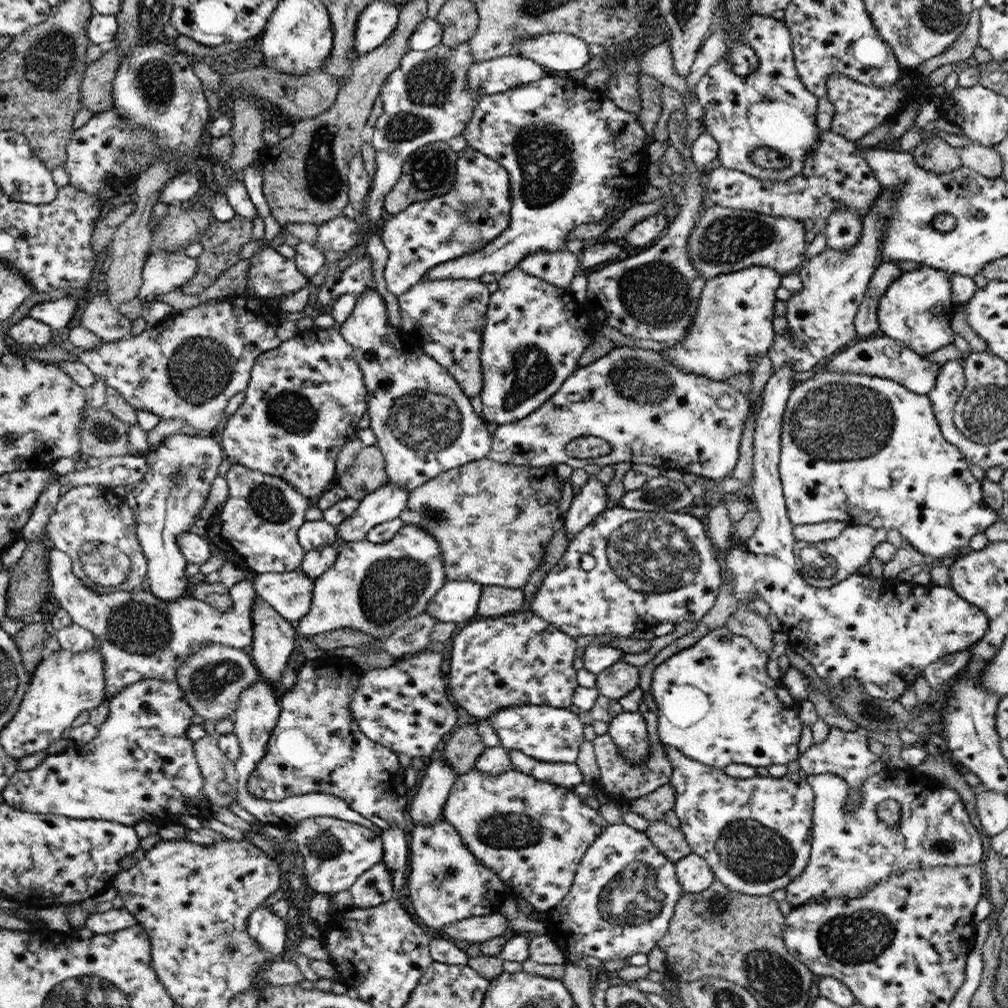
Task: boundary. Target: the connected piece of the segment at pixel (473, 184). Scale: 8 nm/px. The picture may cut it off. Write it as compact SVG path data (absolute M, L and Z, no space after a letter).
M467 146L458 153L456 180L457 184L446 194L408 206L385 220L378 231L388 249L384 280L394 296L422 281L433 266L481 250L510 225L511 185L502 165Z

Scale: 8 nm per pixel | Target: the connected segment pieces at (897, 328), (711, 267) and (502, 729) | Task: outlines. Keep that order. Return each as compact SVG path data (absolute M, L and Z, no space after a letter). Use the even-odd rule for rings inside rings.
M922 266L900 274L878 300L879 329L921 355L952 344L955 334L950 322L960 308L952 302L950 286L949 273L942 269Z
M706 204L689 239L689 252L696 271L711 279L751 266L776 269L784 275L795 272L805 260L806 227L792 218L776 218L750 210L731 210Z
M514 705L497 710L487 720L504 748L509 751L518 750L544 762L576 762L578 746L585 740L585 725L569 709L544 705Z

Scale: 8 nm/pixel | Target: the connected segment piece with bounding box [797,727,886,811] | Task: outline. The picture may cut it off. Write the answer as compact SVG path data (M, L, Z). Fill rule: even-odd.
M831 727L828 737L820 744L812 744L806 752L798 757L798 765L808 775L834 773L845 779L850 789L850 796L844 798L846 809L852 811L861 804L861 787L864 781L873 774L878 774L886 767L878 755L868 748L868 738L862 731L845 732L840 728Z

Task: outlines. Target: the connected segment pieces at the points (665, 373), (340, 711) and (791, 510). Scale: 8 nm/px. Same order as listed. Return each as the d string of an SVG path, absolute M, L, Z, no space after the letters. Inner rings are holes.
M615 345L610 352L588 366L579 366L538 410L522 420L498 425L491 437L489 458L500 464L536 468L569 464L574 469L582 469L587 464L604 466L629 462L656 466L660 470L682 470L710 479L726 478L739 460L740 439L750 403L749 394L736 390L725 381L680 369L664 359L660 351ZM580 436L604 438L612 445L613 452L594 460L574 459L566 453L565 446Z
M333 651L314 661L306 661L298 670L294 690L284 693L280 704L280 721L276 724L268 742L266 756L254 768L248 778L249 792L255 798L268 801L282 801L290 796L312 794L314 792L330 794L342 798L352 810L358 812L381 829L390 825L406 826L404 813L412 792L405 786L403 768L398 755L390 749L374 742L360 730L352 716L353 694L361 689L363 670L340 657Z
M816 369L808 376L801 377L794 384L782 417L779 476L782 482L788 518L793 525L809 525L832 520L842 521L850 526L894 528L900 532L907 545L913 546L929 559L944 557L951 550L967 546L969 539L980 534L980 532L984 532L986 528L990 528L994 522L998 522L999 514L998 511L990 509L984 502L981 482L974 477L968 468L968 463L957 447L946 442L942 436L938 419L932 408L932 401L927 395L910 392L902 384L888 380L888 378L880 378L870 374L834 373L834 371Z

